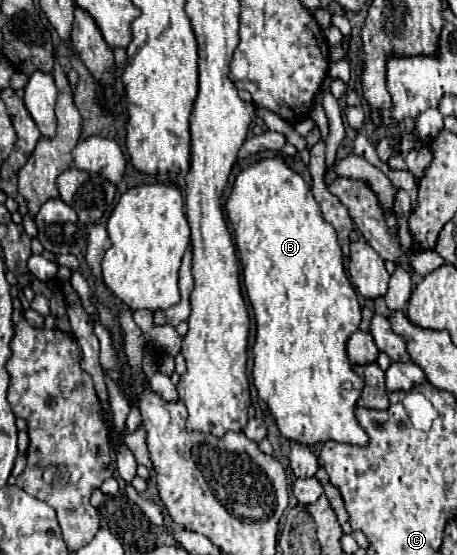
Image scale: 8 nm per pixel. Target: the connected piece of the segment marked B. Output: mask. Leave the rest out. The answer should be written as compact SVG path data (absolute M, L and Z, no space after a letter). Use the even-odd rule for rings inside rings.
M266 157L238 173L224 207L234 227L234 239L244 267L244 285L258 327L252 349L252 379L260 399L266 401L276 417L280 433L302 445L314 445L328 439L368 445L368 435L354 417L354 407L364 383L352 371L346 355L346 341L358 331L360 303L344 271L336 231L322 219L322 211L312 197L308 183L298 171L290 169L282 157Z

